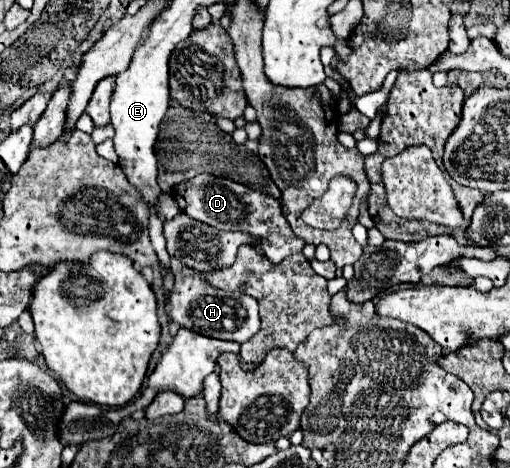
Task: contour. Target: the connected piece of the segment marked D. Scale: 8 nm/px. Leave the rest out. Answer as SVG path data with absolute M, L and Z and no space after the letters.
M198 174L186 182L176 184L172 188L172 196L190 218L206 222L218 230L240 230L250 234L256 240L256 248L262 250L262 254L266 254L272 264L280 264L284 258L302 252L306 244L300 238L294 238L294 232L290 230L290 224L286 222L278 200L240 186L234 180L212 174Z

